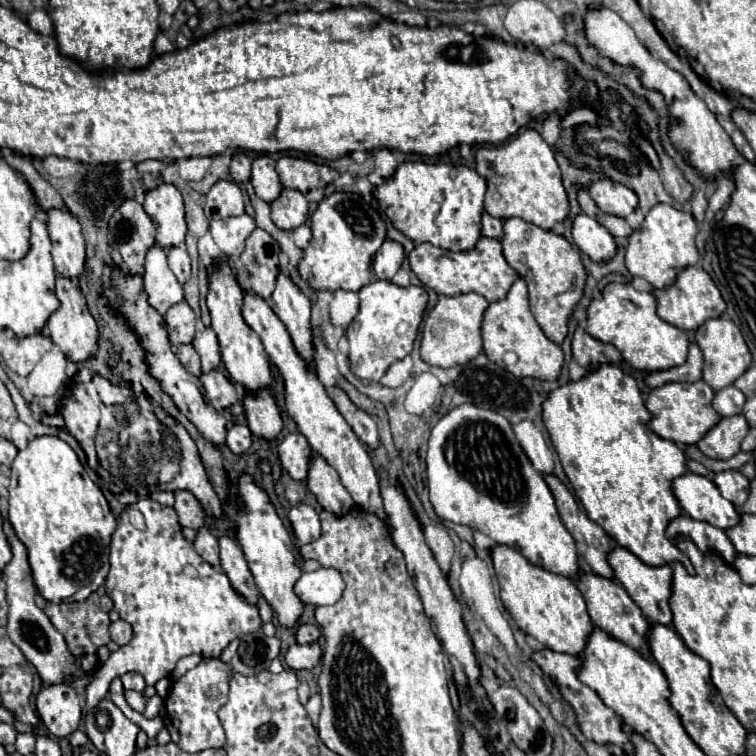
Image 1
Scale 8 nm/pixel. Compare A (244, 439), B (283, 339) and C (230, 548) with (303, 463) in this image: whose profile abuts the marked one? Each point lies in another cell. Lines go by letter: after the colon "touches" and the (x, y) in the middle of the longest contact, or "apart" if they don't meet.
A: apart
B: touches (307, 442)
C: apart

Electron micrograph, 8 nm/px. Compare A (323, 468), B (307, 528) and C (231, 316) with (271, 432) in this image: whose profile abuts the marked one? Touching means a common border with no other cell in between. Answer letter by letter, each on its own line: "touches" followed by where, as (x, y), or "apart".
A: apart
B: apart
C: touches (259, 390)

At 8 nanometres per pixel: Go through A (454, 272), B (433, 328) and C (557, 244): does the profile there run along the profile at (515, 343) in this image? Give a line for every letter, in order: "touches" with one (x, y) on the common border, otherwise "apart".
A: touches (507, 291)
B: touches (480, 327)
C: touches (533, 314)

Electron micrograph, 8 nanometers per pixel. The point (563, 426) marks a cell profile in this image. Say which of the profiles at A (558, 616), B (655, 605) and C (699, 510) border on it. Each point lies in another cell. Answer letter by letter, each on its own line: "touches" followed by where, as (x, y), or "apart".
A: apart
B: touches (639, 557)
C: touches (673, 492)

